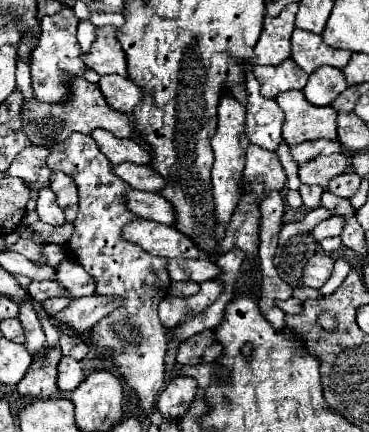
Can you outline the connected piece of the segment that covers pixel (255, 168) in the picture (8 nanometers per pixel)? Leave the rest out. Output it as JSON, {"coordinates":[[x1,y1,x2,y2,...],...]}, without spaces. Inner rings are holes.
{"coordinates":[[250,145,246,150,246,164,243,170,244,182,252,182,256,177,264,179,264,195,270,191,280,191,286,185,284,167,278,161,278,155,266,151,258,145]]}

